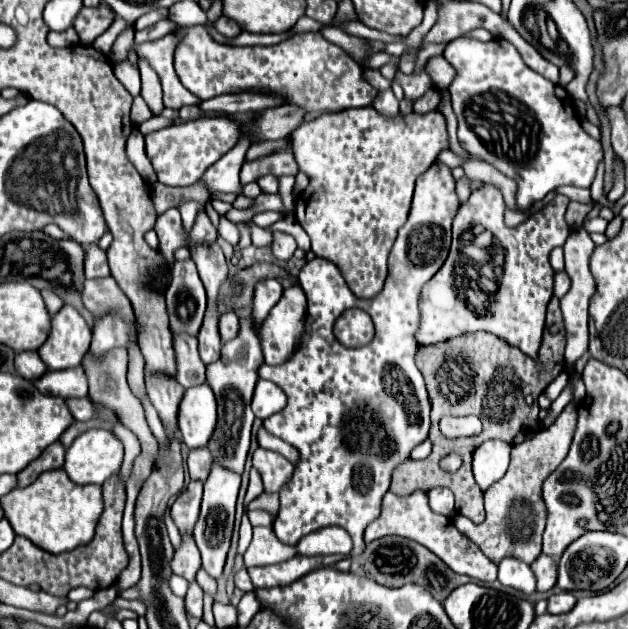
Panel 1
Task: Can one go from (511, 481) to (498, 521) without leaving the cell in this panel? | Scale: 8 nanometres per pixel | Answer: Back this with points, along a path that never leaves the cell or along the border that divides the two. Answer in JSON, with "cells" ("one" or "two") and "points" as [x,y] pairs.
{"cells":"one","points":[[504,486]]}

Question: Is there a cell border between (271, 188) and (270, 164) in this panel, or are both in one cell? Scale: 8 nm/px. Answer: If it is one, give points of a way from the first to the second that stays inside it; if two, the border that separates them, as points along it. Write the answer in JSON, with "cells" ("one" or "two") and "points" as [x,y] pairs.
{"cells":"two","points":[[256,181],[257,177],[266,174],[273,174],[274,176],[279,177]]}

